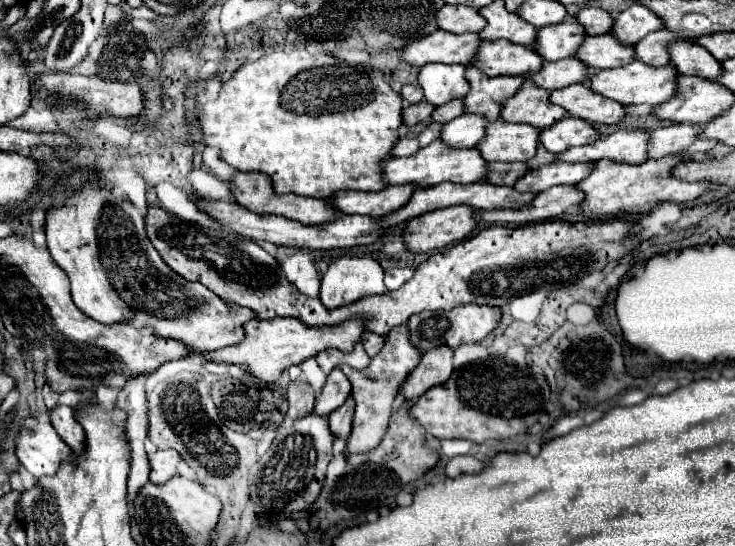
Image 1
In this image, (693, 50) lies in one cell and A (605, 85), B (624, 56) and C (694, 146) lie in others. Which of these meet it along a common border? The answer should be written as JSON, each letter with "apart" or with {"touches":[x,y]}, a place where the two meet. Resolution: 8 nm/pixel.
{"A":{"touches":[673,67]},"B":"apart","C":"apart"}

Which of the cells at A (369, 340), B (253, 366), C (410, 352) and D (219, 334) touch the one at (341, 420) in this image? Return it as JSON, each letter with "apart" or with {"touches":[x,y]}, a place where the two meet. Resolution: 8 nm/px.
{"A":"apart","B":"apart","C":{"touches":[353,416]},"D":"apart"}

